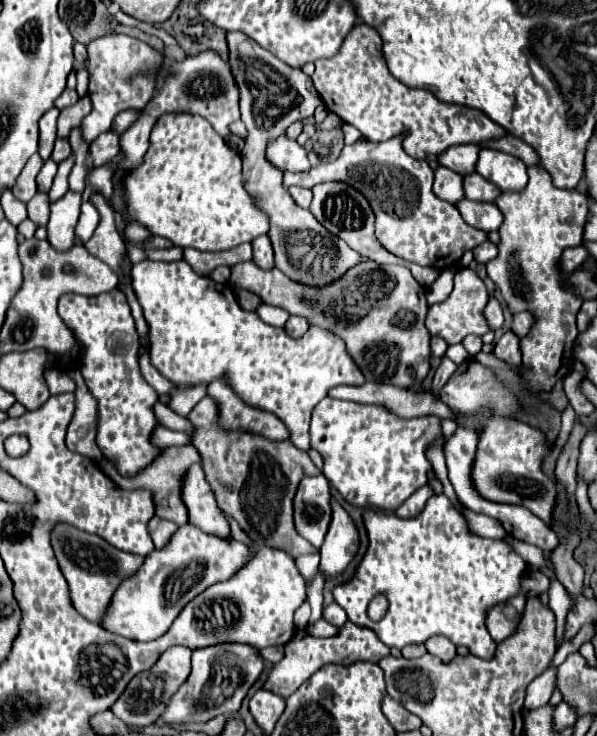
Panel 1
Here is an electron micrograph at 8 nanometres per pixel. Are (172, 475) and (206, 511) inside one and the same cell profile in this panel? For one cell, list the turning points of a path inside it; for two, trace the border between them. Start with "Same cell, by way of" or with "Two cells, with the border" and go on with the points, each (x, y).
Two cells, with the border (188, 522), (188, 510), (185, 506), (184, 500), (181, 498), (181, 484), (183, 484), (184, 477), (187, 475), (188, 469), (194, 463), (200, 462)

